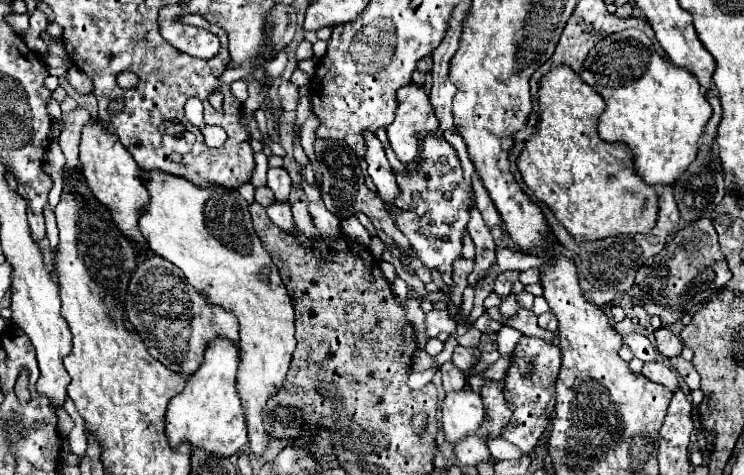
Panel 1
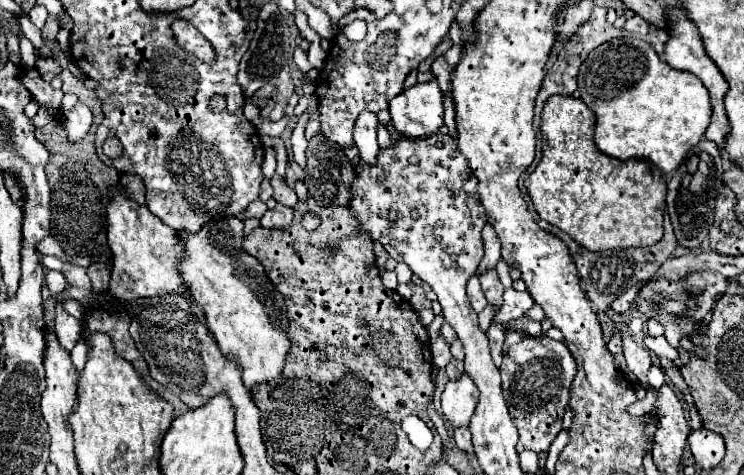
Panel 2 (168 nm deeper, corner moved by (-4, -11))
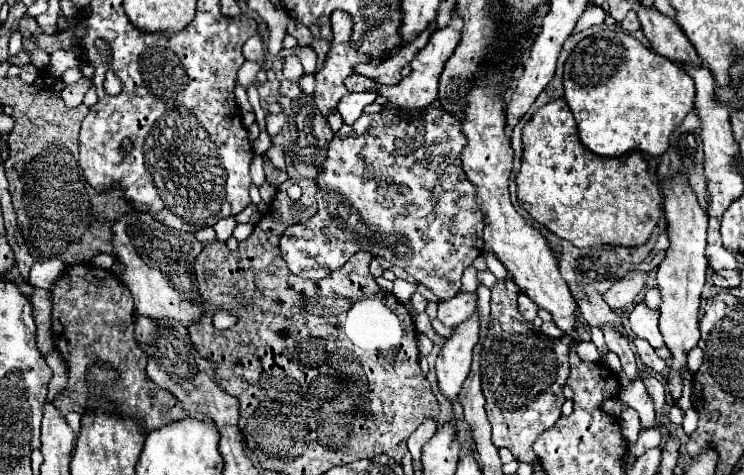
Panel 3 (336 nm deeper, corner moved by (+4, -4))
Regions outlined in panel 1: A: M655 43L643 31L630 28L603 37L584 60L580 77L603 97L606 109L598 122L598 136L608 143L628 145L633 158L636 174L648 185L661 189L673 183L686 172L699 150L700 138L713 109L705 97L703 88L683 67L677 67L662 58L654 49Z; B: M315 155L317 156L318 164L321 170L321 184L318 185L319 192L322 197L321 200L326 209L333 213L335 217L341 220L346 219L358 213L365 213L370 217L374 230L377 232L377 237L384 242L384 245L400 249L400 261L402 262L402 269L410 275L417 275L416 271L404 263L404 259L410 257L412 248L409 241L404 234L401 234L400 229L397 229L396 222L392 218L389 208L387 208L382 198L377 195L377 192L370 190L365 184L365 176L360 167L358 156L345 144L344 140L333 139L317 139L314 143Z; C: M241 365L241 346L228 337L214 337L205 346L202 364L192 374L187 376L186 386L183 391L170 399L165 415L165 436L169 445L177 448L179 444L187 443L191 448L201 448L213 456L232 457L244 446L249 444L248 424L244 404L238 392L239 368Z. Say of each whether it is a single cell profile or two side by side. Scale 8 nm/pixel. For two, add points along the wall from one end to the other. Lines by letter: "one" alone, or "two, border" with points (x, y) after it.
A: one
B: one
C: one

